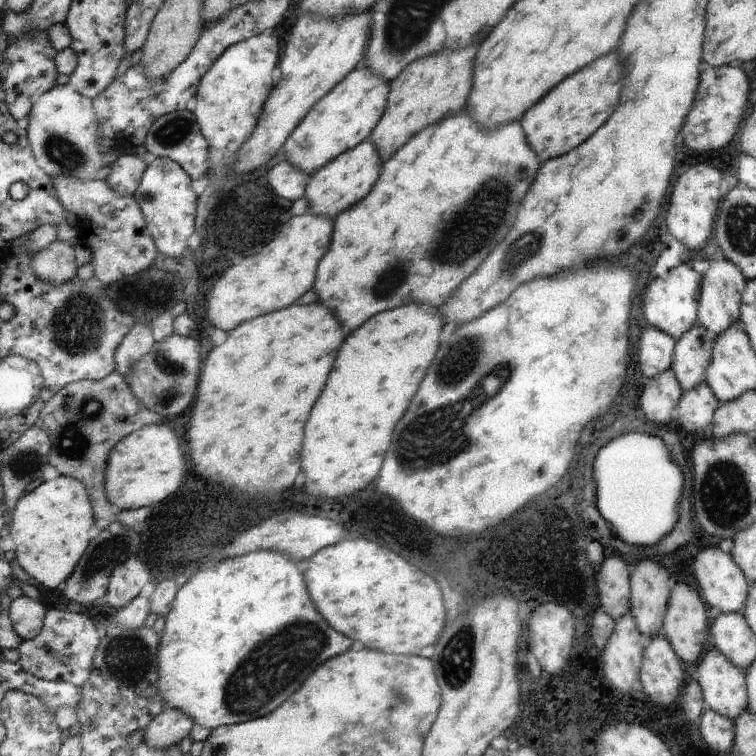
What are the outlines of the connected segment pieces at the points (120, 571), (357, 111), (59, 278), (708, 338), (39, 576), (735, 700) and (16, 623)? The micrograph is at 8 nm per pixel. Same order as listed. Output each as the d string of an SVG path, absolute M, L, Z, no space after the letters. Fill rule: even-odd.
M131 556L111 574L107 603L119 611L133 602L149 582L151 582L149 568L138 557Z
M364 66L353 70L325 98L315 103L305 120L291 134L283 150L287 161L307 174L315 174L347 150L357 148L370 138L381 121L391 94L391 84Z
M57 240L33 257L33 272L51 286L65 284L77 274L76 250L69 242Z
M693 324L679 338L675 338L669 369L682 391L691 390L704 382L705 368L709 366L715 335L701 324Z
M57 474L19 500L6 532L16 545L12 554L38 585L61 589L87 552L95 529L95 513L81 480Z
M711 648L701 656L694 674L709 710L735 720L747 706L745 670L735 668L721 652Z
M21 595L11 601L8 614L16 634L27 641L42 633L47 612L41 602Z

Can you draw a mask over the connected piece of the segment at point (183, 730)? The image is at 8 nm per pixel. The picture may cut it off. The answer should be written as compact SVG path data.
M166 708L146 728L144 741L153 748L167 750L190 736L195 725L193 718L189 718L185 712Z

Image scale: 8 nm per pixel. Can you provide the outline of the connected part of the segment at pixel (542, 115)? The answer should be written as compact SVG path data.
M617 52L601 56L579 72L571 74L571 78L563 78L563 82L559 82L551 94L545 94L535 106L531 106L531 110L527 110L527 114L523 114L519 126L522 126L527 146L531 144L529 150L539 154L539 164L569 152L587 140L607 120L619 98L617 92L621 90L621 70L623 64L619 62Z

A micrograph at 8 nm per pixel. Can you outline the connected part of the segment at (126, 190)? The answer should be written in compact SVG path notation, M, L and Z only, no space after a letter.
M121 155L110 164L110 172L106 181L121 196L134 196L142 185L143 176L148 165L141 156Z

